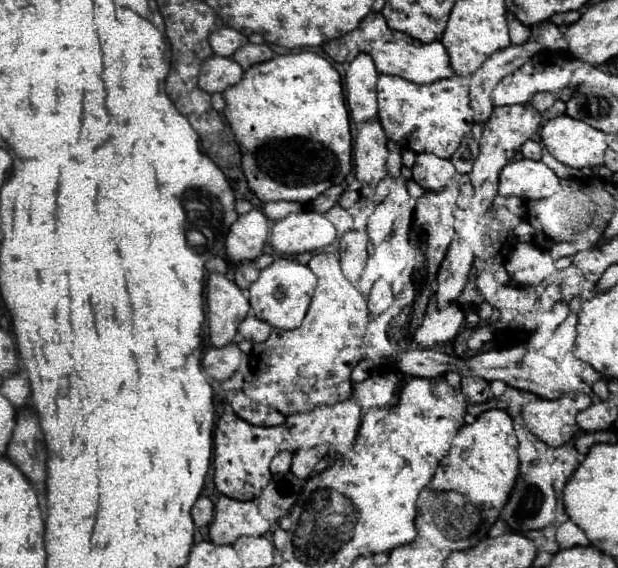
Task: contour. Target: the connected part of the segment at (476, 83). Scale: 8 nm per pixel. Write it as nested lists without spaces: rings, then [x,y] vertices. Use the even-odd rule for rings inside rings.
[[[525,40],[525,44],[509,46],[507,50],[495,52],[489,56],[489,60],[469,76],[469,100],[475,110],[475,122],[485,124],[489,120],[493,104],[489,100],[493,88],[499,84],[499,80],[507,74],[513,74],[517,68],[521,68],[529,58],[543,52],[547,46],[541,40]]]

